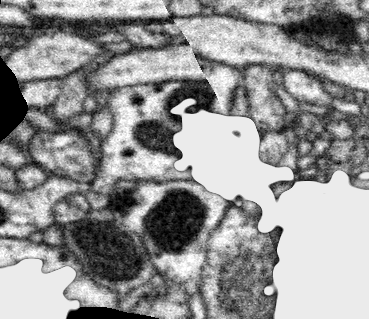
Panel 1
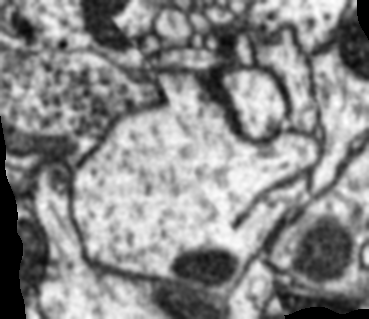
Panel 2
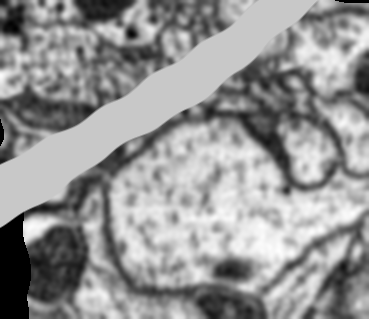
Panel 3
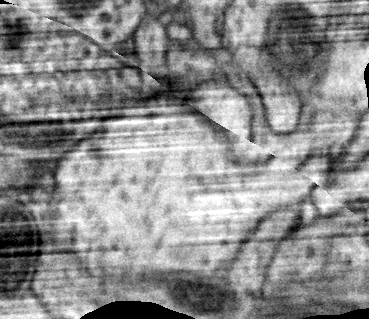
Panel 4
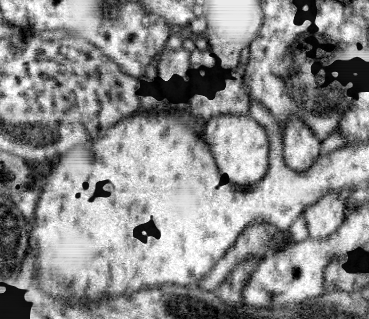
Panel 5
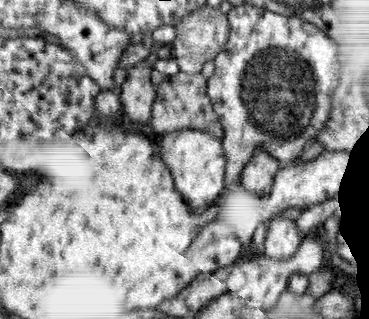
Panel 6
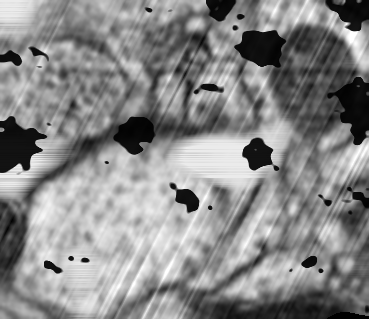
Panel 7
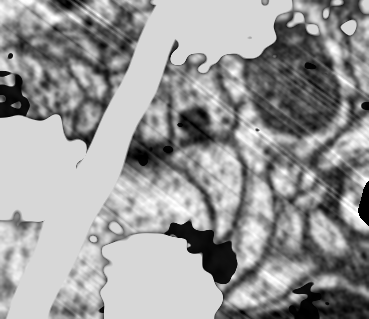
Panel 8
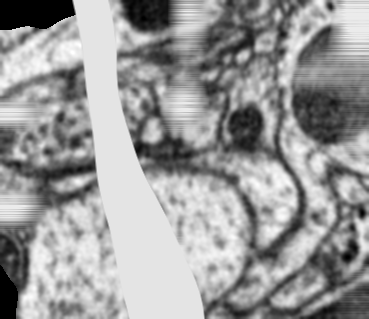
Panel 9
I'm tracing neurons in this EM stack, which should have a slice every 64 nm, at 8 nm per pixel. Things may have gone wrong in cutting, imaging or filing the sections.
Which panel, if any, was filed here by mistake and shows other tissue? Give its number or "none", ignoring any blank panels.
1

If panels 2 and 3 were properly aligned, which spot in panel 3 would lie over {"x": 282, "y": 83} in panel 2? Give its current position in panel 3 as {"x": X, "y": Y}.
{"x": 342, "y": 130}

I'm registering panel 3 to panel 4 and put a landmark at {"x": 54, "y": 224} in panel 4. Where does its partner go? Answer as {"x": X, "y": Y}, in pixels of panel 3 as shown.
{"x": 102, "y": 244}

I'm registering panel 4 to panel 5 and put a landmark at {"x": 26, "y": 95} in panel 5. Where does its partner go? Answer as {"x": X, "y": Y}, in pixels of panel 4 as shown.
{"x": 27, "y": 95}

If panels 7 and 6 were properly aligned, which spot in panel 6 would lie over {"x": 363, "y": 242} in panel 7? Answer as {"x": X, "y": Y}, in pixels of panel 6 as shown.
{"x": 317, "y": 262}

